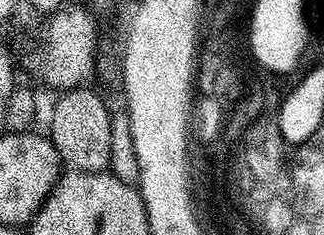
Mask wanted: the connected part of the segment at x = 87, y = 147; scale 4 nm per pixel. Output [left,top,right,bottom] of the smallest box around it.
[48,88,113,174]

